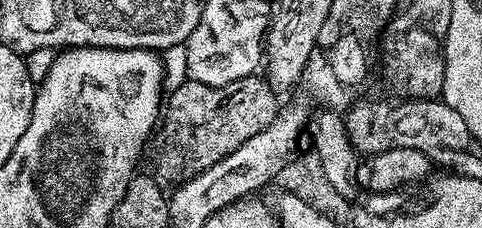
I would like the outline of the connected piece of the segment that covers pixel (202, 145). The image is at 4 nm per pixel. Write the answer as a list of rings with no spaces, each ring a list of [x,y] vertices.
[[[259,74],[243,77],[222,88],[186,79],[167,98],[168,110],[161,126],[163,144],[157,158],[158,174],[167,182],[179,184],[237,150],[245,140],[272,124],[280,108],[275,94],[274,87]]]

